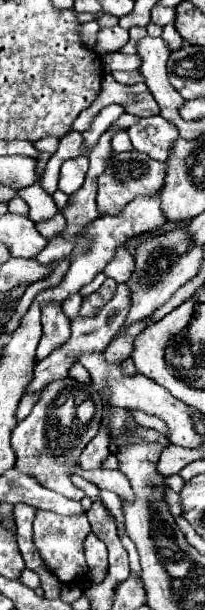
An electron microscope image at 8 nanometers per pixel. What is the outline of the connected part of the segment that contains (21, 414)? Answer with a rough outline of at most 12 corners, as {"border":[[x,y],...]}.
{"border":[[41,391],[27,393],[17,407],[19,421],[31,413]]}

